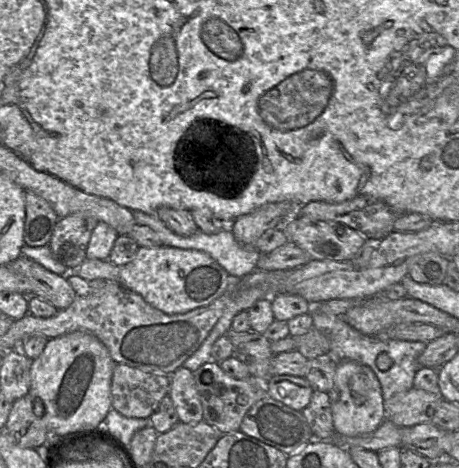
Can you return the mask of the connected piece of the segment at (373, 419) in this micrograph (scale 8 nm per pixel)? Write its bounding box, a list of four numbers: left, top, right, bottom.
[328,360,385,437]

